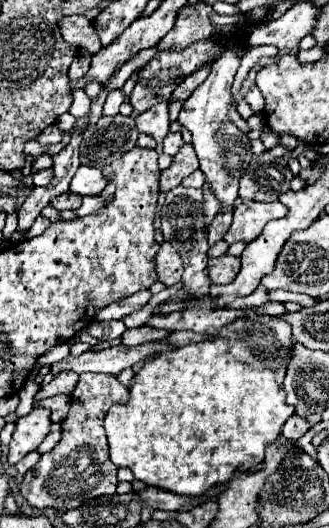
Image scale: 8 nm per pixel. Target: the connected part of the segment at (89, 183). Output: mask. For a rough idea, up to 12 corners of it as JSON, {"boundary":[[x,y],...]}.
{"boundary":[[80,166],[70,190],[96,196],[106,180],[98,168]]}

